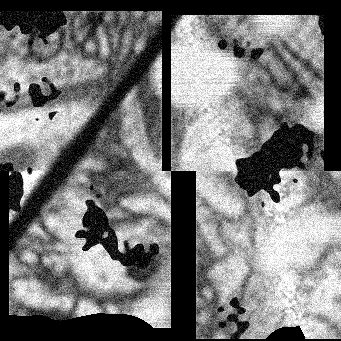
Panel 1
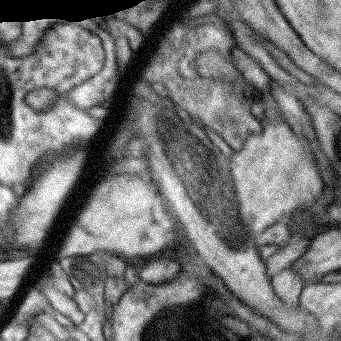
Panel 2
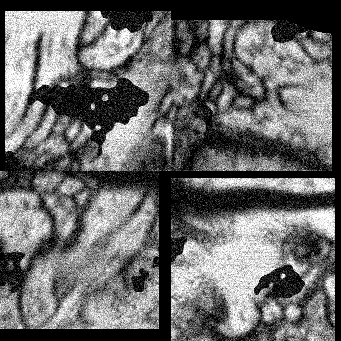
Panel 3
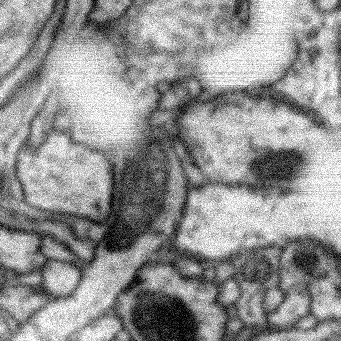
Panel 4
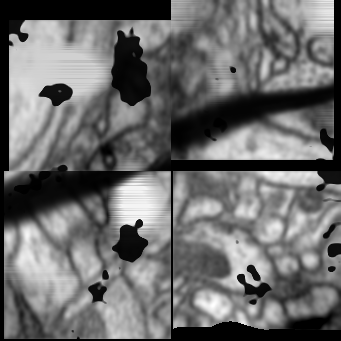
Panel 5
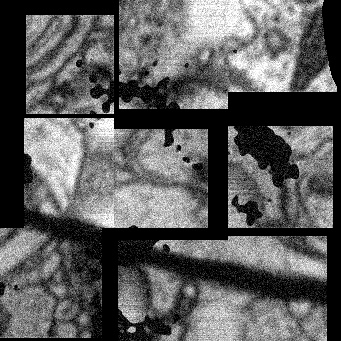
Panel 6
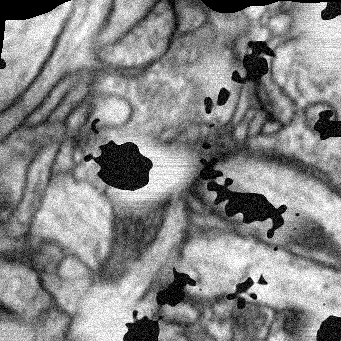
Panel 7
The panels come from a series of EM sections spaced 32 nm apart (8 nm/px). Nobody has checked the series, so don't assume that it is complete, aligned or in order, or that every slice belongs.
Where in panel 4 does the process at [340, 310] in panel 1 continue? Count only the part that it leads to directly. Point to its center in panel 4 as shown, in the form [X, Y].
[20, 302]

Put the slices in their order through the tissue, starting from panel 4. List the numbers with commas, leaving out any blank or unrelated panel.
4, 6, 2, 7, 3, 5, 1

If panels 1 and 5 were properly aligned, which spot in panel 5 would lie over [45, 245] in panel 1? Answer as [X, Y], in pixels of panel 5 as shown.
[289, 248]

